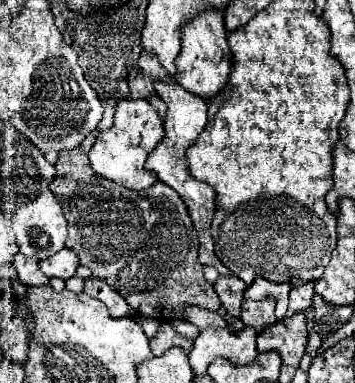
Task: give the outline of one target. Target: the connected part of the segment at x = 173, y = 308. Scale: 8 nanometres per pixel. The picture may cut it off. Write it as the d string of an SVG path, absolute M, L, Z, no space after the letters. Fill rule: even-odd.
M80 147L60 153L50 191L58 197L68 219L66 247L78 255L80 265L88 267L96 279L112 285L132 309L162 323L150 339L152 353L164 355L172 347L182 347L188 353L194 341L184 339L174 327L172 331L164 329L166 323L174 325L174 321L164 319L184 317L184 305L218 311L222 303L204 279L202 265L198 265L198 233L194 233L188 209L178 193L160 181L146 193L134 193L104 179L92 171L88 155Z

